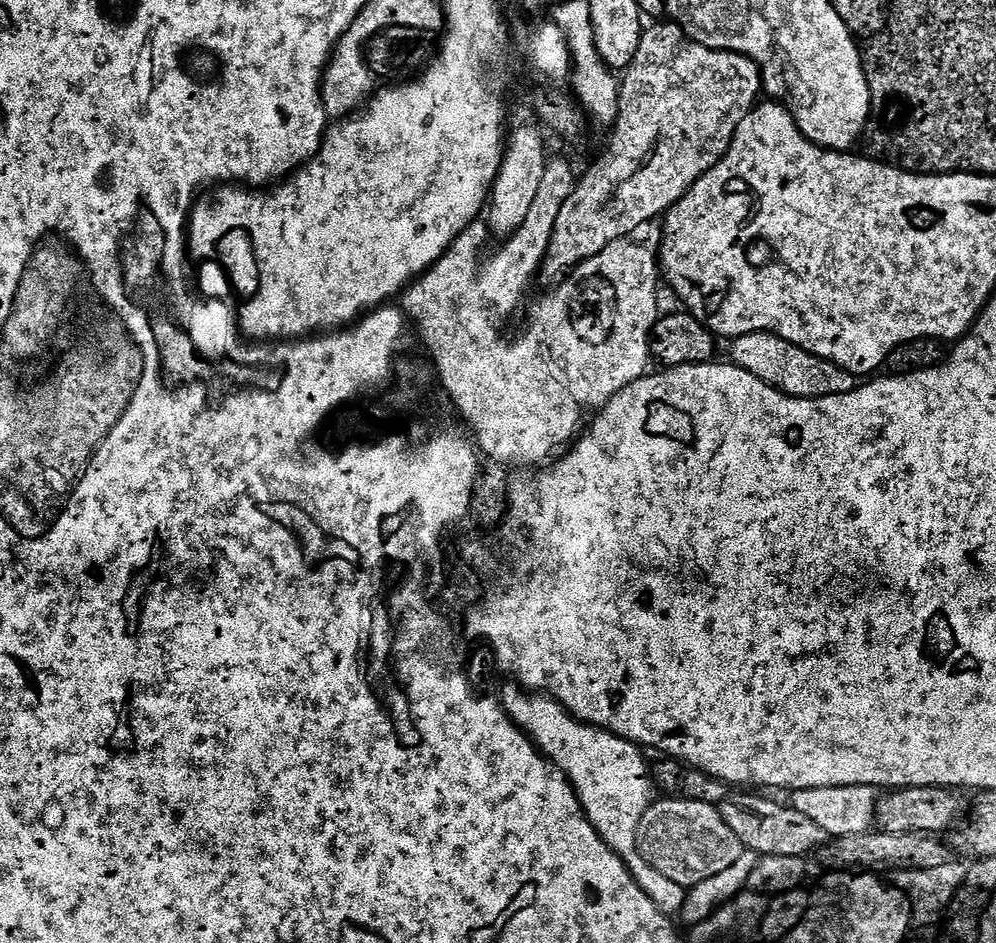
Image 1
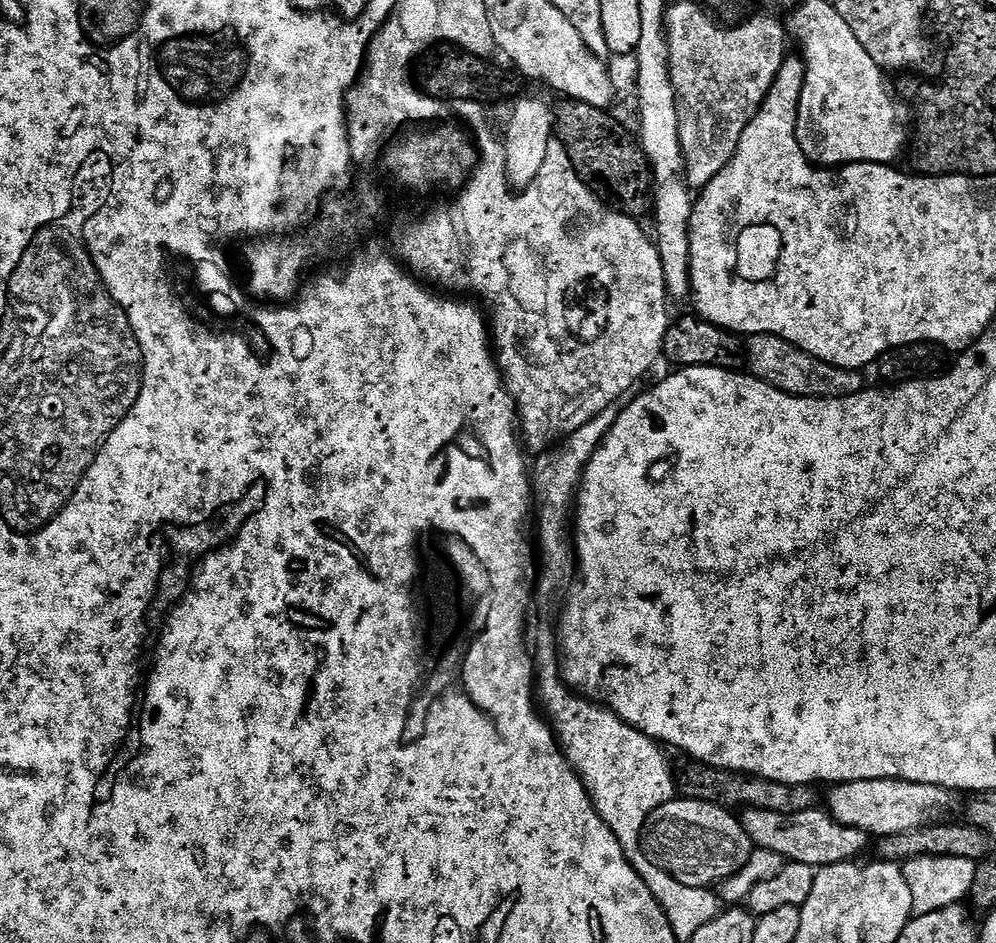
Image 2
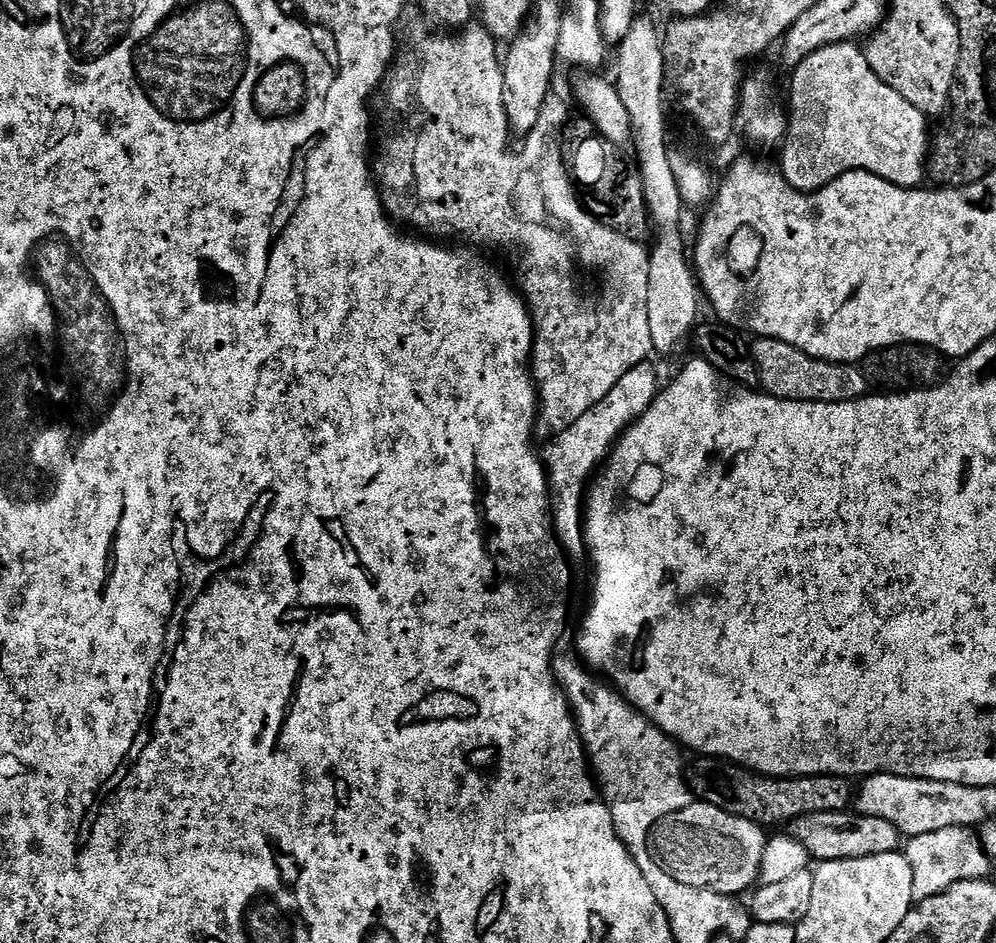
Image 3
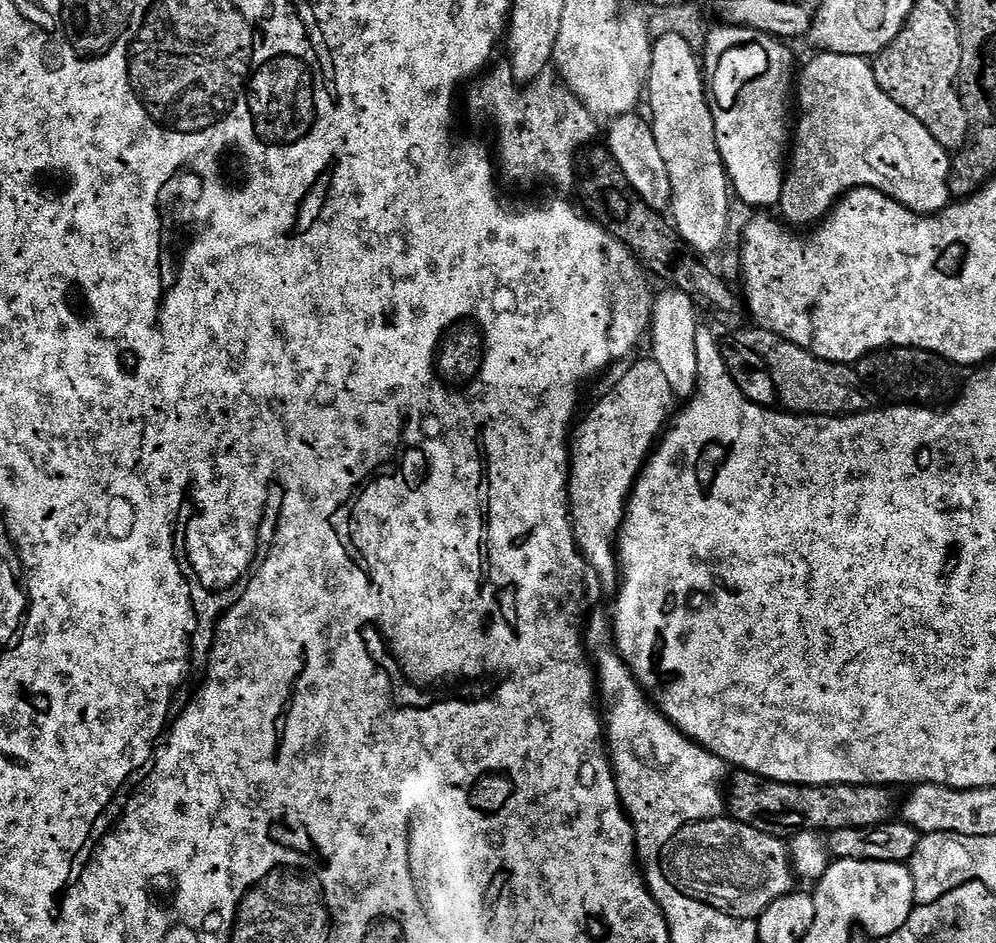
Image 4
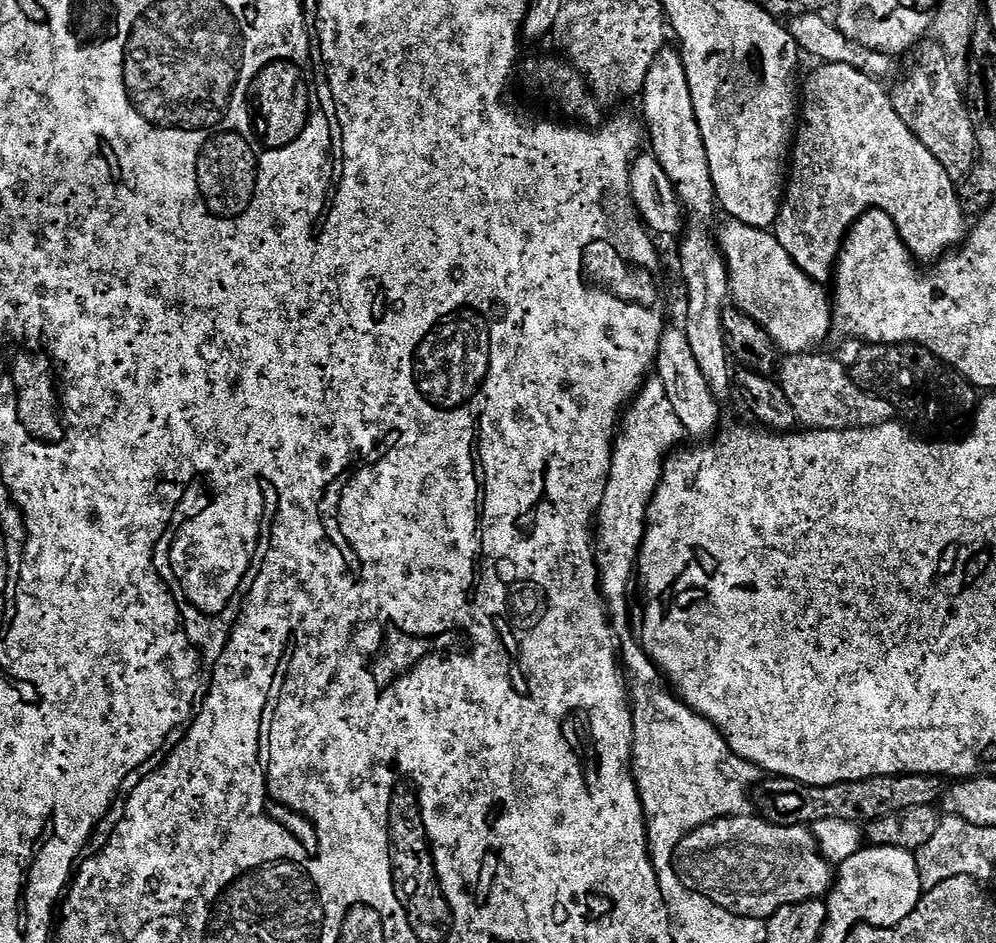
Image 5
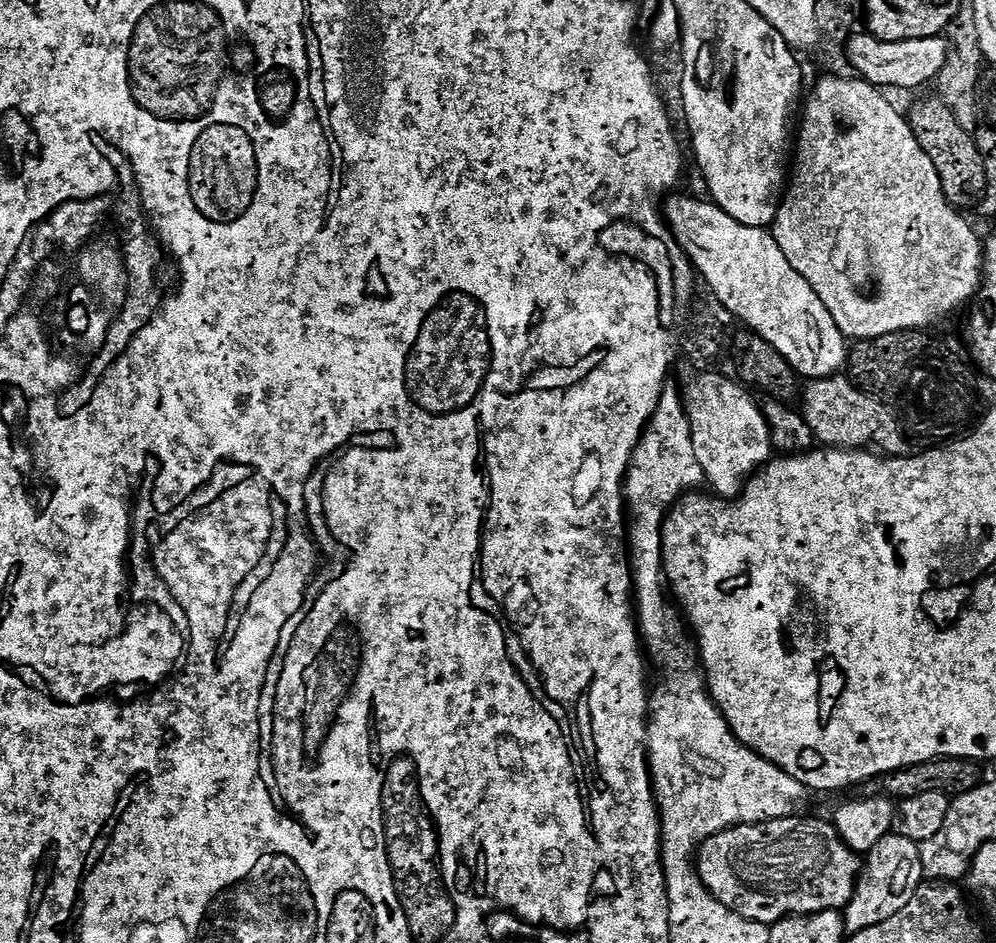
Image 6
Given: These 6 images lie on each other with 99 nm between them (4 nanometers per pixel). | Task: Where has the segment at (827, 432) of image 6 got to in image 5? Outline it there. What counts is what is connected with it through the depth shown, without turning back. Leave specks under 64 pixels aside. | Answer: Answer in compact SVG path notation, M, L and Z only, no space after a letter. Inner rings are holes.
M819 351L794 352L785 355L778 364L778 379L786 398L790 398L790 406L794 406L797 421L805 429L818 428L868 428L874 424L884 424L893 419L894 405L889 400L874 395L866 388L861 388L852 378L852 373L840 360L832 356L819 356Z

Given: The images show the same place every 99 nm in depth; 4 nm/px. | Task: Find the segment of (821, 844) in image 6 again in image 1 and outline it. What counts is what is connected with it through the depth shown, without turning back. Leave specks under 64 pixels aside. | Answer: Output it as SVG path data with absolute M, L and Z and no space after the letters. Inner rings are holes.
M657 799L642 814L642 822L636 831L638 850L658 874L666 874L670 882L678 882L686 890L691 890L698 882L706 882L706 878L714 878L714 874L722 874L746 850L742 842L738 842L738 834L726 826L719 807L706 802L693 800Z

